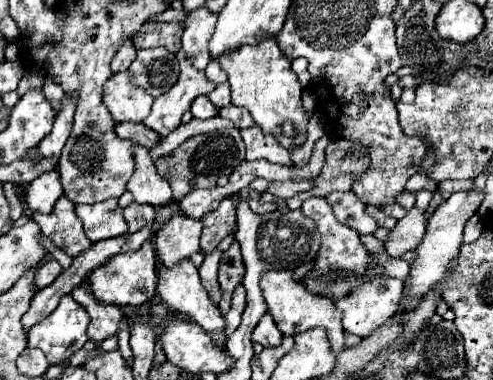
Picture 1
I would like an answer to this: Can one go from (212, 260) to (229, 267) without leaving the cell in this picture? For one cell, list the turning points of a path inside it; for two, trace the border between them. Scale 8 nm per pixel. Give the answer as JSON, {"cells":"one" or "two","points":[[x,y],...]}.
{"cells":"two","points":[[218,306],[222,299],[222,291],[218,282],[218,266],[222,254]]}

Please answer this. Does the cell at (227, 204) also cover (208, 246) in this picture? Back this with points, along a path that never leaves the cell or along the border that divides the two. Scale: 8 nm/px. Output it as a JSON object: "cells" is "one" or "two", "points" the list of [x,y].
{"cells":"one","points":[[220,226]]}

